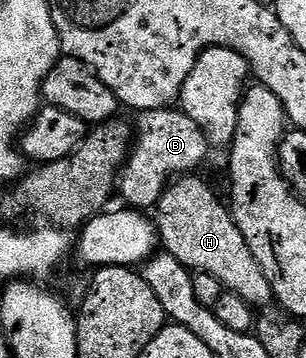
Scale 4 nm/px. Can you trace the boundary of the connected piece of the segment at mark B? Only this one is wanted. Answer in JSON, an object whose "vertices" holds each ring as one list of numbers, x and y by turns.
{"vertices":[[180,108,141,110,135,115,134,145,120,168,118,194,124,197,123,205,137,212,148,212,156,205,160,195,173,181,174,176,188,176,204,162,210,145,203,130]]}

